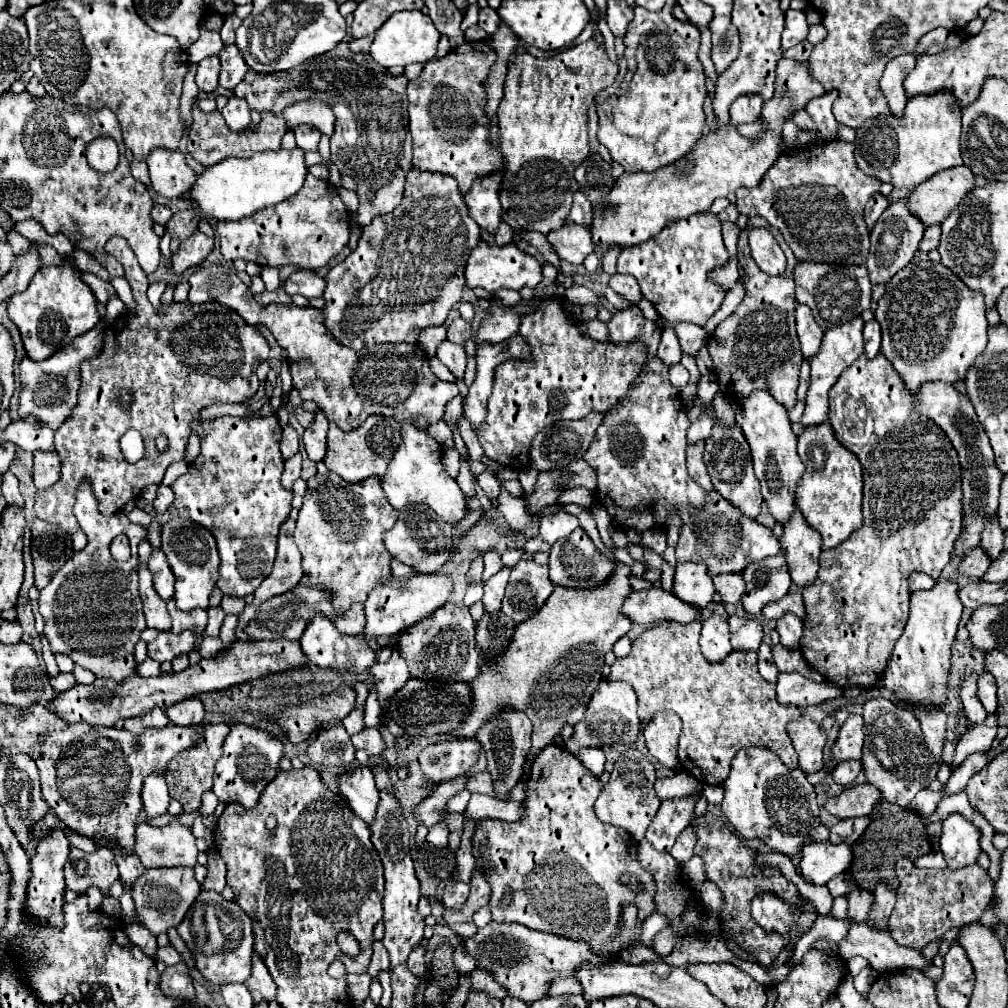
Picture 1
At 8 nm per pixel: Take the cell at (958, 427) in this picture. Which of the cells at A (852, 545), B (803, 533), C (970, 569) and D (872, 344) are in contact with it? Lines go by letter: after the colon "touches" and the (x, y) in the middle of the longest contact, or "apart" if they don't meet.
A: touches (958, 460)
B: apart
C: touches (970, 550)
D: apart

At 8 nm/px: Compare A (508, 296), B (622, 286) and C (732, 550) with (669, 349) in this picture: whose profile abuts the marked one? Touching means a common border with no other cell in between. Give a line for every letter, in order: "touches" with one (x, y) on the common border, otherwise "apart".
A: apart
B: apart
C: touches (657, 348)

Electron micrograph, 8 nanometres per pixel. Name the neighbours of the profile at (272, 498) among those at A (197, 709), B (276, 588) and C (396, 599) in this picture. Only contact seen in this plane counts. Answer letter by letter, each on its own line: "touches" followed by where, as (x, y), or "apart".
A: apart
B: touches (275, 556)
C: apart

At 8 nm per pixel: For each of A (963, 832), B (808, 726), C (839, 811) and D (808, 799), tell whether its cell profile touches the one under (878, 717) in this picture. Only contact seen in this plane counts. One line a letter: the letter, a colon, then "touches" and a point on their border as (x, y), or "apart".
A: apart
B: apart
C: touches (877, 789)
D: apart

